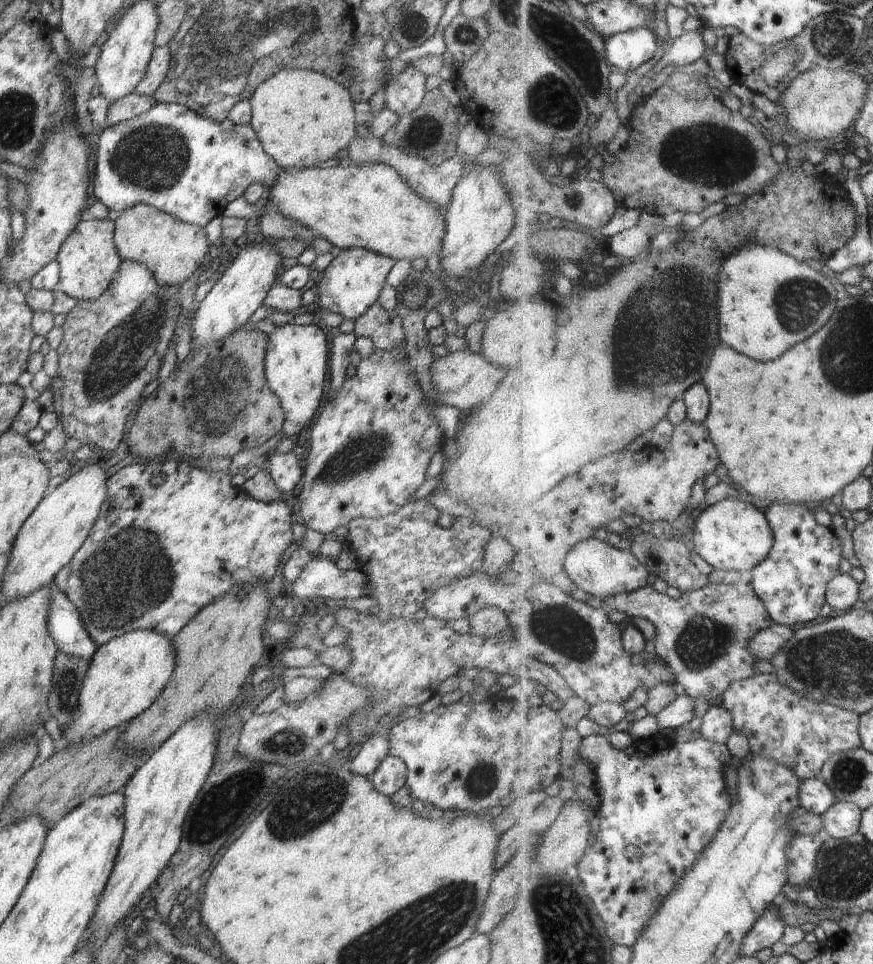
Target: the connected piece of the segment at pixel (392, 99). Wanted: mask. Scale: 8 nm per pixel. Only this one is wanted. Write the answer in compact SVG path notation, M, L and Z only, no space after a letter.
M413 63L394 76L385 87L385 106L396 116L414 112L424 100L427 77Z

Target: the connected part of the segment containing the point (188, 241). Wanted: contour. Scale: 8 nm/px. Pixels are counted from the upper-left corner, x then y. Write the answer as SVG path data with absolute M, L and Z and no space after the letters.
M136 204L136 206L121 212L115 220L113 241L122 261L130 260L130 262L145 265L152 272L152 276L156 278L159 286L182 285L213 255L213 249L208 245L205 228L188 224L188 222L180 222L174 216L170 216L166 212L160 212L160 210L146 204Z

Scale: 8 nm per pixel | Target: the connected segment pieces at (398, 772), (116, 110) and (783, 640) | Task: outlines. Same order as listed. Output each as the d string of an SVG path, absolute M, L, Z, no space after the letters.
M388 755L373 772L370 784L384 796L391 797L405 785L406 764L398 757Z
M130 93L116 100L114 104L110 104L107 110L106 127L120 124L126 120L130 120L144 112L148 112L154 104L156 104L153 96L139 95Z
M774 623L772 628L762 632L754 642L752 642L752 652L756 658L762 660L774 660L778 656L778 652L784 648L784 644L788 644L794 638L794 630L791 626Z

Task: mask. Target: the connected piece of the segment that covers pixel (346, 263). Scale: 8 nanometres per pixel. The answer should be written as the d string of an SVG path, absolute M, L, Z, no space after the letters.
M348 248L332 259L328 268L315 287L316 301L319 303L319 311L323 310L340 314L343 320L356 320L366 314L366 310L378 302L378 296L382 288L387 284L386 278L396 260L376 254L366 248Z

